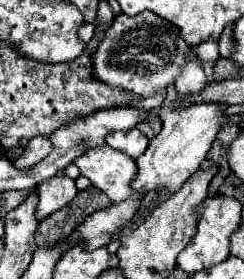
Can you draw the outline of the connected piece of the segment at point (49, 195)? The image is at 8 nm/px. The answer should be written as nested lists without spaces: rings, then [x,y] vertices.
[[[54,176],[50,180],[44,180],[38,186],[36,220],[44,220],[52,212],[64,208],[76,194],[78,194],[78,188],[74,180],[68,176]]]

